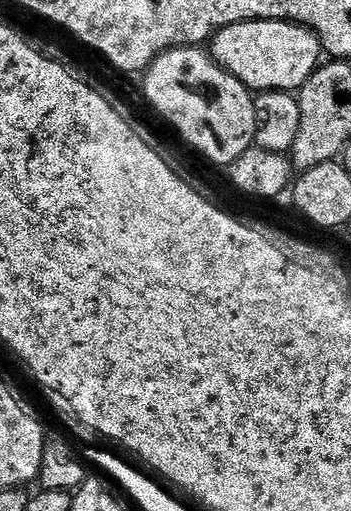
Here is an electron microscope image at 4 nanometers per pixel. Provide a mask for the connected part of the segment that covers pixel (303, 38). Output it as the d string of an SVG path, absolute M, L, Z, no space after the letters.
M248 21L228 25L214 35L208 50L225 71L236 76L254 93L297 92L308 81L308 77L318 70L324 55L322 42L315 31L299 23L284 21Z

